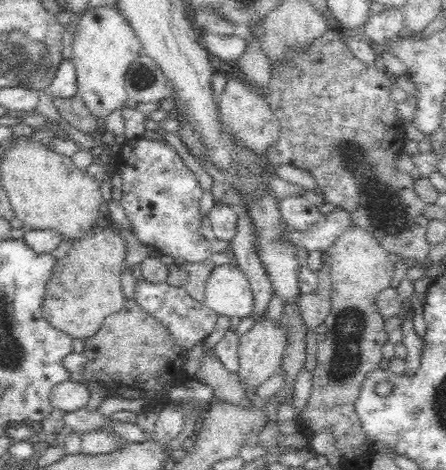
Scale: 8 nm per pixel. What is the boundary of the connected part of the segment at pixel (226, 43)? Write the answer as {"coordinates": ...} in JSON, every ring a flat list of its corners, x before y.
{"coordinates":[[200,30,200,38,203,40,204,48,219,56,224,66,239,60,247,50,247,41,237,35,220,36]]}

